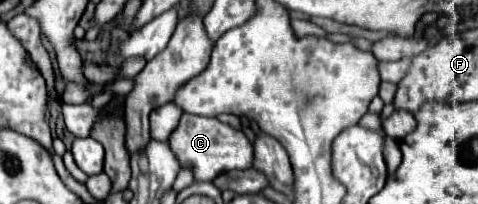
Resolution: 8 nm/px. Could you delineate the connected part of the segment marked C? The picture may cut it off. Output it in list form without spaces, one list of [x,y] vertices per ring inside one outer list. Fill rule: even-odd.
[[[182,113],[182,121],[168,137],[168,141],[170,141],[170,149],[174,149],[174,157],[178,157],[180,167],[190,169],[194,175],[194,181],[212,181],[224,171],[252,167],[254,151],[246,135],[242,131],[232,129],[230,125],[220,123],[218,119]]]

